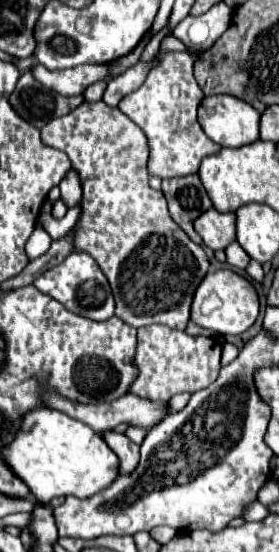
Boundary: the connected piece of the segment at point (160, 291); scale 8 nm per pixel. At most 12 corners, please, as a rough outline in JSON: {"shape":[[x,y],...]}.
{"shape":[[84,102],[42,144],[82,186],[74,252],[134,328],[184,330],[210,268],[150,188],[146,136]]}

